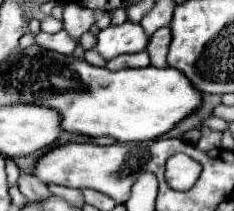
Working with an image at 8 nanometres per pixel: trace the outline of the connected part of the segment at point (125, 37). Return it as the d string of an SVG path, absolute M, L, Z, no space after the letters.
M125 21L123 25L109 25L97 35L97 51L105 61L115 59L123 53L139 53L145 51L149 43L147 33L139 23Z

